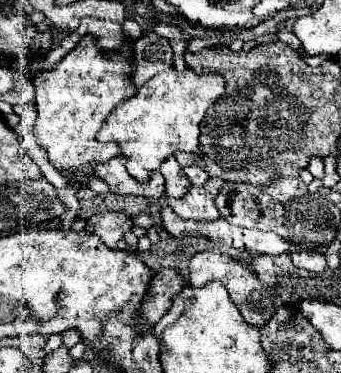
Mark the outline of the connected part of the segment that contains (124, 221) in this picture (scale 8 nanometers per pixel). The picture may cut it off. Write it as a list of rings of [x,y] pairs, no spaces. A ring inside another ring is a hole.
[[[106,211],[106,213],[96,213],[92,217],[92,229],[100,233],[102,241],[106,245],[116,245],[118,237],[128,233],[134,227],[134,221],[130,215],[124,215],[122,211]]]

